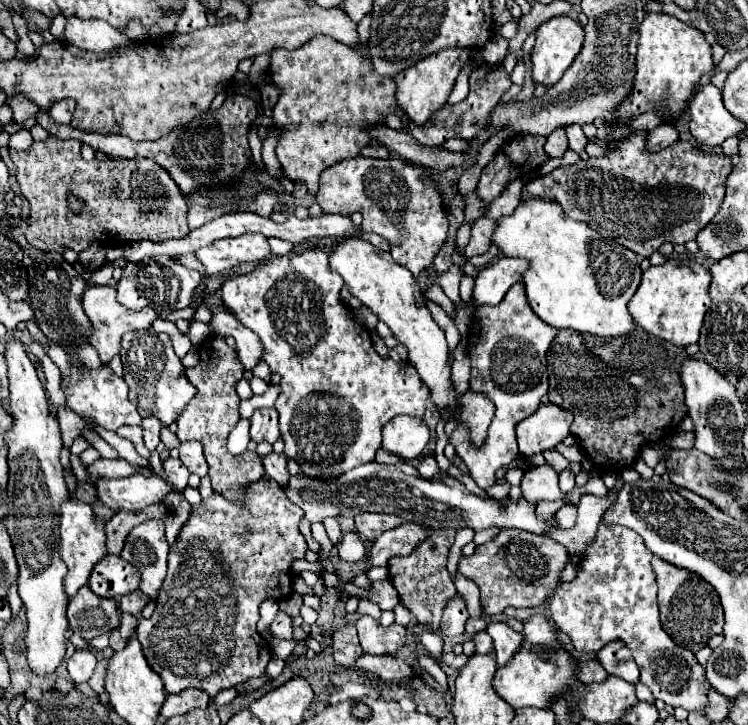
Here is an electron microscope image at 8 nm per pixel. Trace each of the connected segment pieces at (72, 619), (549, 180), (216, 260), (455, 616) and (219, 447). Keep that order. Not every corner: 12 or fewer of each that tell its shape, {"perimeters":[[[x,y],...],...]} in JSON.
{"perimeters":[[[88,586],[68,602],[74,634],[96,638],[120,628],[114,598]],[[642,132],[524,188],[648,258],[724,200],[732,160]],[[262,234],[214,240],[194,256],[206,274],[268,258]],[[457,593],[444,608],[440,634],[460,636],[468,620]],[[220,336],[186,378],[198,394],[180,440],[202,442],[214,492],[244,500],[264,476],[256,452],[232,456],[244,366]]]}

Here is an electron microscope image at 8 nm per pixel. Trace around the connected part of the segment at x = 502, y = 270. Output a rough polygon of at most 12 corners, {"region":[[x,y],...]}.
{"region":[[498,258],[476,276],[474,300],[498,304],[528,262]]}

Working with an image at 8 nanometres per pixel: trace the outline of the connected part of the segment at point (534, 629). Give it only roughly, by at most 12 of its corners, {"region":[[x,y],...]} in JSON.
{"region":[[542,614],[492,688],[512,708],[548,708],[578,686],[574,658]]}

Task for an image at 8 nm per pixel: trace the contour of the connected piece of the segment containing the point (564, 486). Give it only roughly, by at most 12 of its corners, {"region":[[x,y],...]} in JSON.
{"region":[[569,469],[560,473],[559,487],[568,493],[575,487],[575,475]]}

